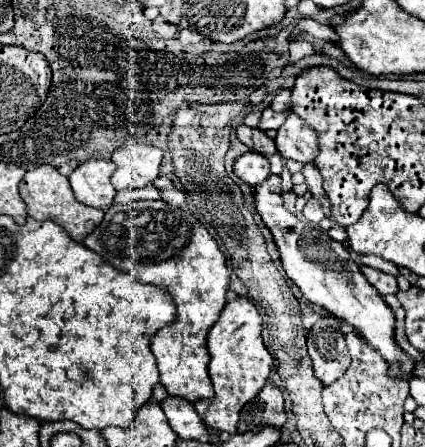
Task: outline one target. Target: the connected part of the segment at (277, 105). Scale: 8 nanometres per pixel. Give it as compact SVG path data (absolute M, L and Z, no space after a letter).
M280 90L276 96L274 96L274 100L272 100L272 104L270 104L276 112L282 112L282 110L286 110L286 108L290 108L292 104L290 104L290 90Z

